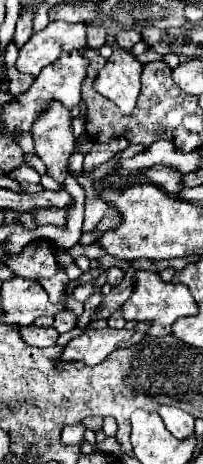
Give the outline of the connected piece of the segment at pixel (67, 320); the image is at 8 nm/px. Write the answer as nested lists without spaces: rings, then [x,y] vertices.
[[[59,312],[57,316],[49,318],[49,316],[41,316],[35,320],[37,326],[53,326],[57,332],[69,332],[71,328],[75,328],[77,324],[77,316],[75,312]]]

